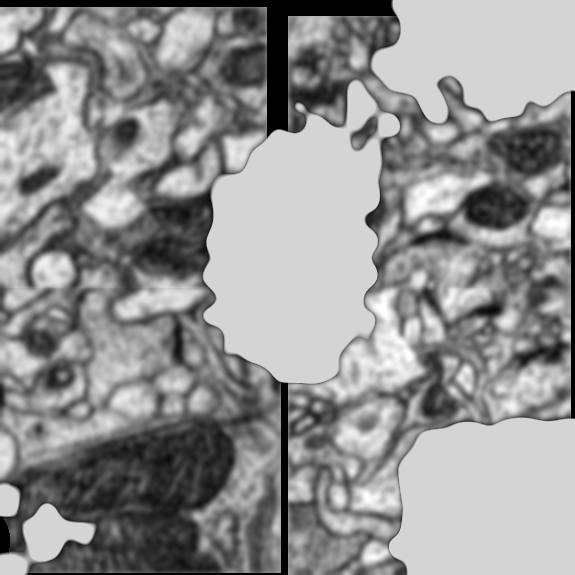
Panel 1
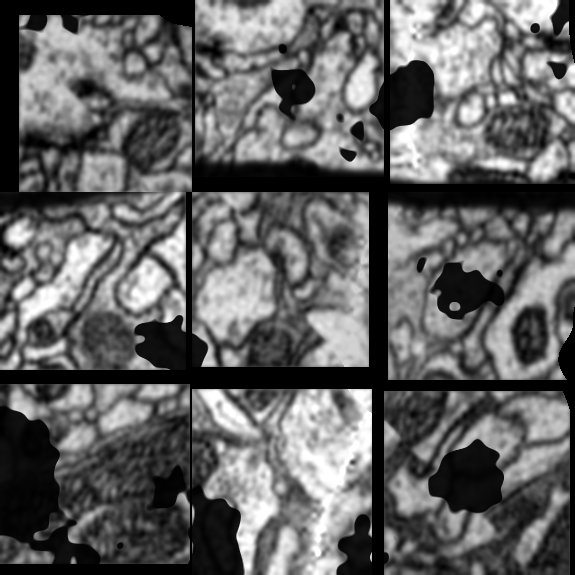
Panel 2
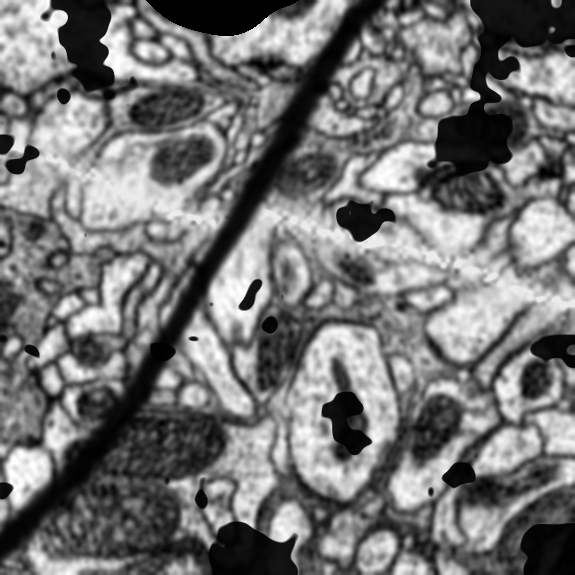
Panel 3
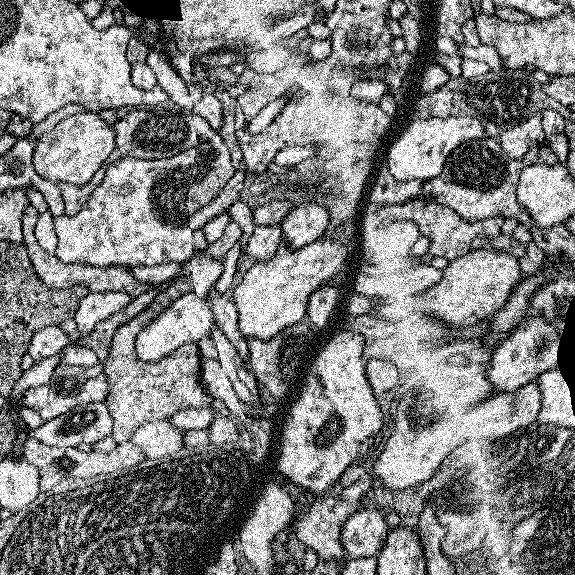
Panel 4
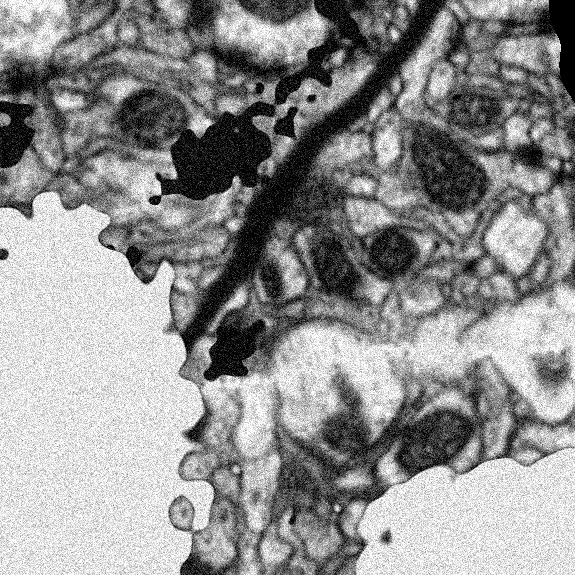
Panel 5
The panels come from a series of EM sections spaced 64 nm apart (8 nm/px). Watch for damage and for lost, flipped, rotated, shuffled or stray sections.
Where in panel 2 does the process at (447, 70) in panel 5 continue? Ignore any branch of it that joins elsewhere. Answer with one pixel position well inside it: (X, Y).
(473, 108)

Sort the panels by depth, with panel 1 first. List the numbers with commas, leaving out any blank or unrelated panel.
1, 4, 3, 2, 5

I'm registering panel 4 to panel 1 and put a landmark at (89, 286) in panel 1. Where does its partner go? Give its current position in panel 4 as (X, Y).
(397, 547)

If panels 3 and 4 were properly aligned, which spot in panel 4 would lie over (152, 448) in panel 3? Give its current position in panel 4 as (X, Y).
(195, 497)

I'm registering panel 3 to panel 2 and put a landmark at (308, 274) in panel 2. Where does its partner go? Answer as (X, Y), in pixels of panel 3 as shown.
(312, 282)

